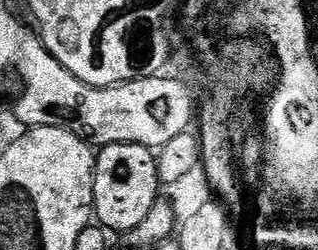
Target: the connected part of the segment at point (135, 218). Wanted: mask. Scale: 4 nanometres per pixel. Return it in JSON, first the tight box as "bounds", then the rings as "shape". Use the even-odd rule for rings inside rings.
{"bounds":[93,145,160,234],"shape":[[[104,145],[94,158],[93,216],[111,234],[131,233],[160,200],[158,159],[143,145]],[[114,232],[114,233],[113,233]]]}

